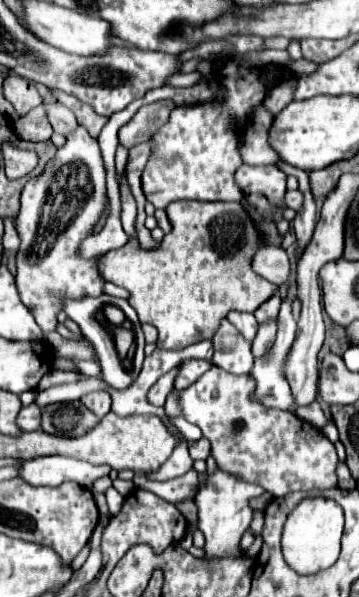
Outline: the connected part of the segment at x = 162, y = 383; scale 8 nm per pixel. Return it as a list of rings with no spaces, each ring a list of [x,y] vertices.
[[[174,367],[174,369],[168,371],[166,375],[162,375],[162,377],[150,387],[150,391],[148,391],[148,401],[150,401],[152,405],[164,407],[168,393],[174,389],[174,379],[176,379],[176,375],[178,375],[178,367]]]

